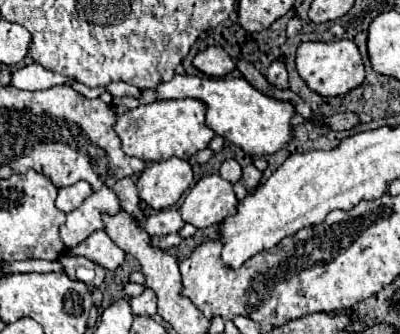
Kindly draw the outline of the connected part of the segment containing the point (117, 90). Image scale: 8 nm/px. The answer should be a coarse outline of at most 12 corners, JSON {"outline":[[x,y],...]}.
{"outline":[[111,82],[105,90],[111,96],[139,96],[141,92],[123,82]]}

